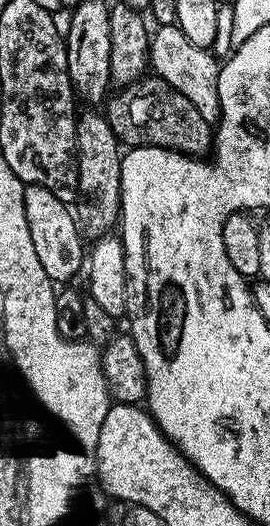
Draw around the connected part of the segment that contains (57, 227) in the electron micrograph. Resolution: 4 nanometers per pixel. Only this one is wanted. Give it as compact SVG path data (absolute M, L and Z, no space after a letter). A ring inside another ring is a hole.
M36 185L24 188L23 202L25 219L29 223L29 239L37 250L37 259L41 259L41 267L45 267L45 275L49 275L52 283L74 282L74 277L78 273L80 276L85 265L85 245L83 249L83 237L75 226L75 217L71 214L72 206L57 199L53 191L45 191L45 187Z

